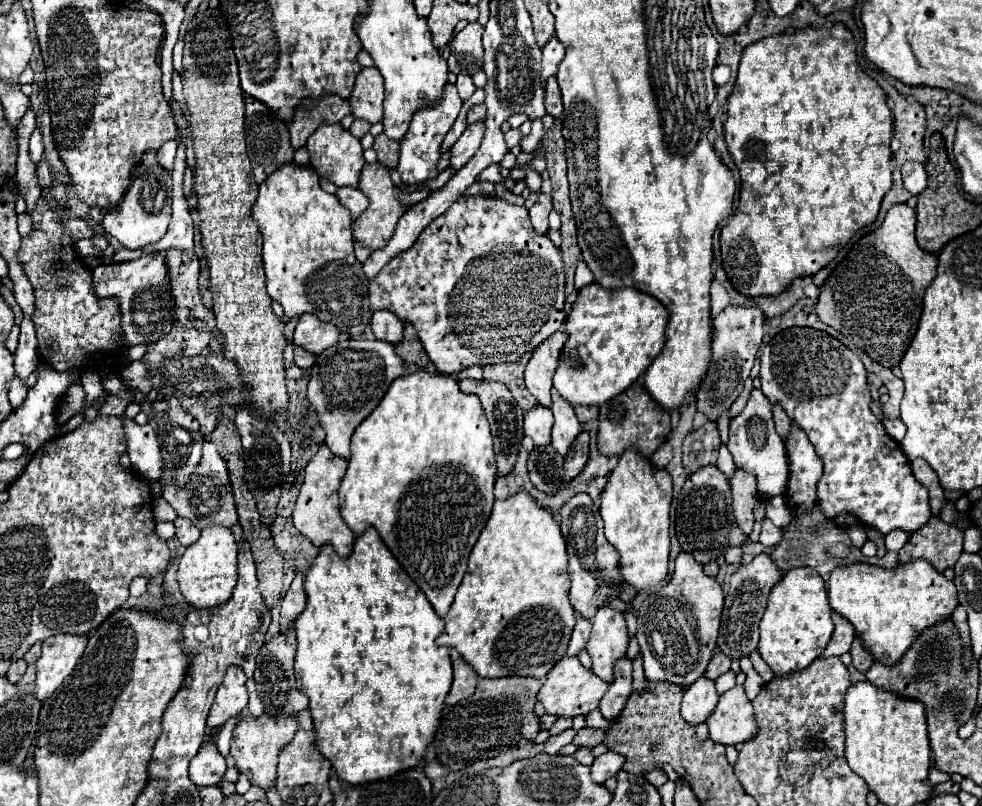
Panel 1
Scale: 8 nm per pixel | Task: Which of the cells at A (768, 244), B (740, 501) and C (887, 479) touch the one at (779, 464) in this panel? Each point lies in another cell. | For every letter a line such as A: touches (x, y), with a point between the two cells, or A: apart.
A: apart
B: touches (753, 478)
C: touches (765, 397)

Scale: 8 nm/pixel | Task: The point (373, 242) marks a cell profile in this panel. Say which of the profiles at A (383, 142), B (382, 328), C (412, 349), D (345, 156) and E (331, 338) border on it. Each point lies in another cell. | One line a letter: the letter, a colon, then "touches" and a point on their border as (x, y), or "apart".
A: touches (383, 164)
B: apart
C: apart
D: touches (360, 174)
E: apart

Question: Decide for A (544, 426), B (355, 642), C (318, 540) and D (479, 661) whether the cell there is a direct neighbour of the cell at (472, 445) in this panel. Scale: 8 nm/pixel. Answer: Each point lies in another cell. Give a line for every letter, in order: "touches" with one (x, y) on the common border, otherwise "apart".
A: apart
B: touches (403, 569)
C: touches (339, 503)
D: touches (468, 558)

